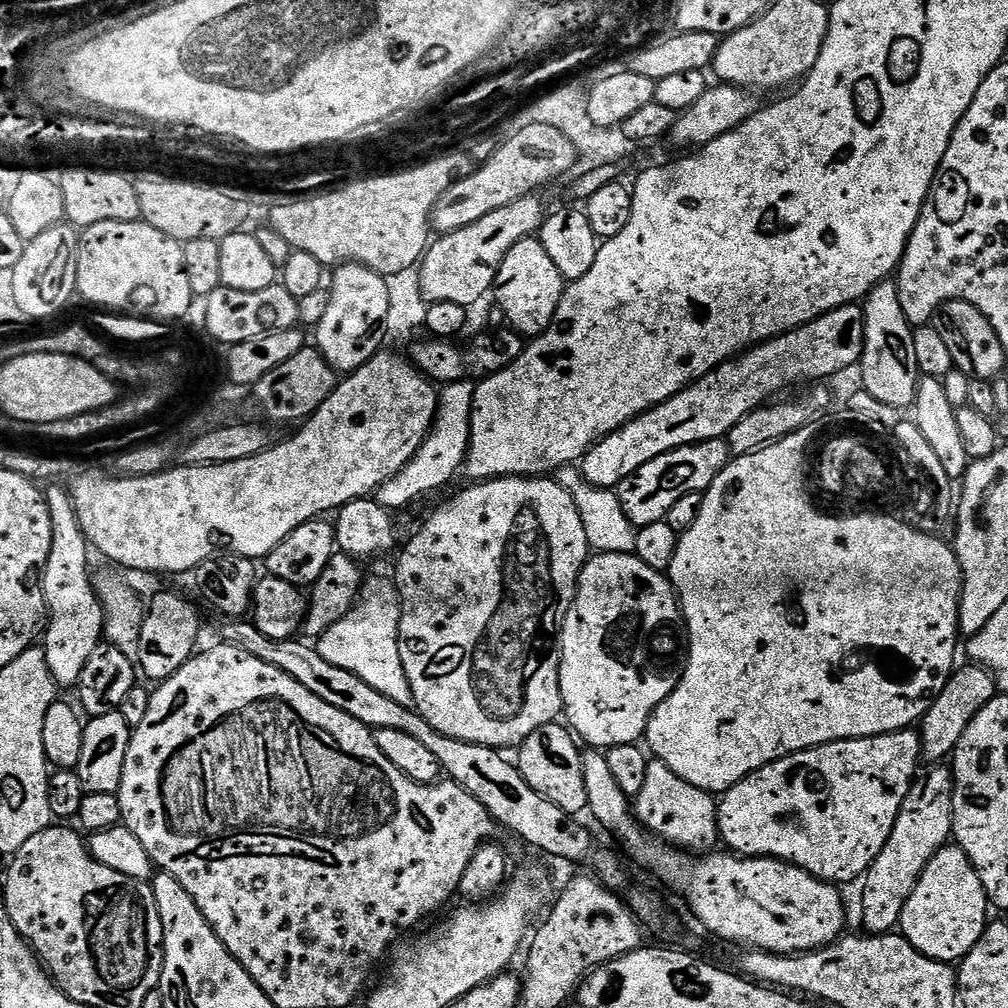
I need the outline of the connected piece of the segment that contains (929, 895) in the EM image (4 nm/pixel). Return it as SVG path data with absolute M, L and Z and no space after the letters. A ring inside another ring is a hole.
M945 846L930 858L898 925L899 935L909 940L926 958L959 962L982 938L990 923L990 901L970 858L958 846Z

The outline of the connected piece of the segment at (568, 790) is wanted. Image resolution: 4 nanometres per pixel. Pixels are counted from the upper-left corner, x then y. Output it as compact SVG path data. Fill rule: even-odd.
M563 723L538 726L538 730L534 730L534 734L527 736L524 743L519 745L519 752L518 767L522 778L534 791L542 794L542 798L573 814L583 813L587 809L582 748L577 737Z

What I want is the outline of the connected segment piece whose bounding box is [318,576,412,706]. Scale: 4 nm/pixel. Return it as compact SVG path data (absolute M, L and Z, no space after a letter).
M372 576L368 580L367 577L348 613L318 637L318 647L330 666L342 666L342 670L358 674L366 686L374 686L378 694L386 694L393 702L402 706L412 704L410 682L400 653L400 597L396 595L396 585L391 579Z

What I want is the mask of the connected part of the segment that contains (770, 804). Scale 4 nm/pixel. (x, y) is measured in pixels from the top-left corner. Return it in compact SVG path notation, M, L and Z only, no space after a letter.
M904 728L900 732L887 732L881 736L867 736L857 740L836 740L833 744L820 744L817 748L807 748L801 752L784 756L780 760L775 760L773 764L758 769L757 772L751 772L742 782L738 782L729 792L725 792L719 797L720 839L733 853L740 856L770 856L774 860L784 860L787 864L806 870L811 876L816 876L820 880L829 881L837 886L844 886L847 880L859 881L874 862L874 858L878 858L882 846L886 846L886 838L890 838L890 830L894 830L898 810L910 790L912 781L916 779L921 764L920 734L919 731L912 728Z

